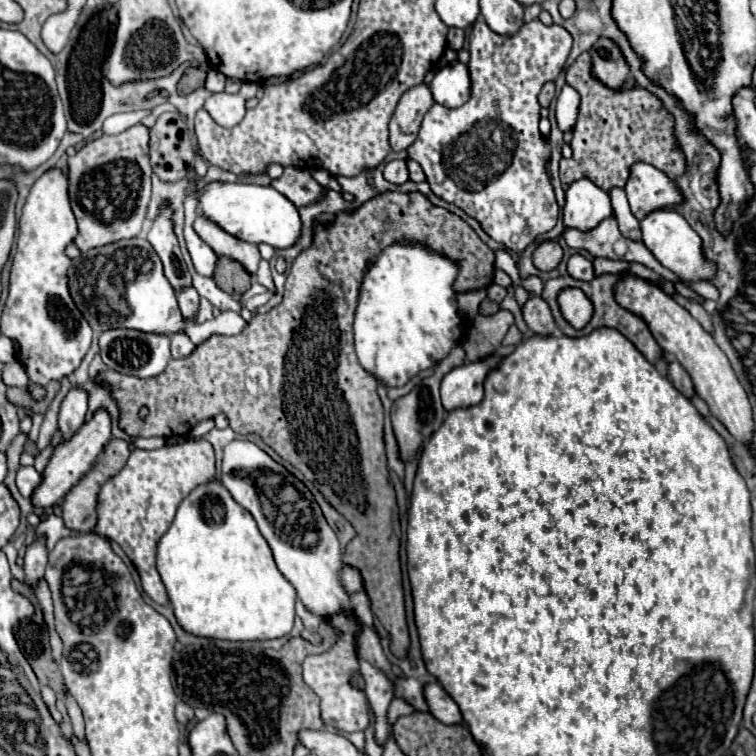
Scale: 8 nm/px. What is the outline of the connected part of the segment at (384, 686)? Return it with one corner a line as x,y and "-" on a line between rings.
359,660
359,666
361,666
361,676
365,680
365,694
369,698
369,706
375,714
375,734
377,734
377,740
381,744
385,744
387,736
389,736
389,726
387,726
387,708
395,696
395,690
393,690
393,680
389,680
389,676
375,668
373,664
365,662
365,660

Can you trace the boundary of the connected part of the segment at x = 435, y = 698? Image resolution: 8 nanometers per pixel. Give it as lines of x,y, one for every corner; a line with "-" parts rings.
425,684
423,688
425,702
429,706
429,712
439,720
439,722
463,722
459,706
453,702
453,698
443,690
441,684

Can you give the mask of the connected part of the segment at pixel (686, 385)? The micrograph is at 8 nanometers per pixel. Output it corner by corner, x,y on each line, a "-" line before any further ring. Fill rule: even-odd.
669,362
669,378
673,382
673,386
685,396
685,398
693,398
695,396
695,388
693,382
689,378
689,374
683,370
683,366
679,362

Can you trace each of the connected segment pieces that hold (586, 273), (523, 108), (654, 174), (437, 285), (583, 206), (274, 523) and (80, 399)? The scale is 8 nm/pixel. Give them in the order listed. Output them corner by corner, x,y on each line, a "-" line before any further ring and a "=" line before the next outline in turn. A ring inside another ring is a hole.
573,254
567,262
567,272
577,278
577,280
593,280
595,278
595,272
593,272
593,264
583,258
581,254
=
479,18
473,24
469,44
469,100
455,110
433,104
421,122
417,140
407,148
407,154
423,168
435,196
461,208
465,214
475,218
495,242
515,254
521,254
539,234
549,232
557,224
559,208
549,178
551,150
539,132
541,106
537,102
537,94
545,82
557,80
573,46
573,36
563,26
545,26
541,20
525,22
517,34
501,36
493,32
483,18
=
637,162
631,166
625,194
631,212
639,220
653,210
681,210
681,206
677,206
677,202
681,202
681,194
677,194
673,178
645,162
=
421,244
387,246
369,266
361,284
361,298
355,312
355,324
353,324
355,350
361,366
371,374
375,374
381,380
381,384
403,386
409,378
413,378
421,370
427,370
437,362
441,362
449,354
449,350
457,342
461,342
465,334
465,324
457,314
457,300
451,288
455,274
457,274
455,262
435,252
429,252
=
583,178
583,180
577,180
569,186
569,190
565,192
565,210
563,210
563,224
565,228
577,228
581,232
589,232
593,228
597,228
601,224
601,220
613,216
613,208
611,208
611,200
609,200
609,194
603,192
601,188
597,188
591,180
=
233,440
223,450
221,484
229,490
233,500
255,518
273,552
277,568
293,584
299,600
311,612
331,616
349,608
349,594
339,582
339,570
343,566
339,540
325,522
313,494
301,480
289,474
257,444
249,440
=
73,386
59,410
59,430
63,432
63,438
71,438
73,432
83,424
85,414
87,414
87,404
89,404
89,394
81,386

